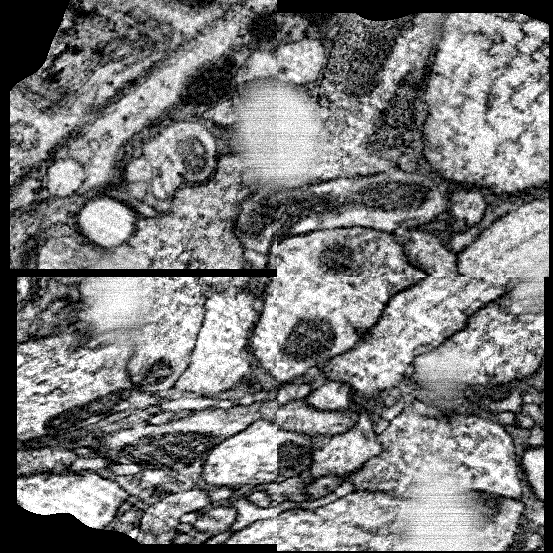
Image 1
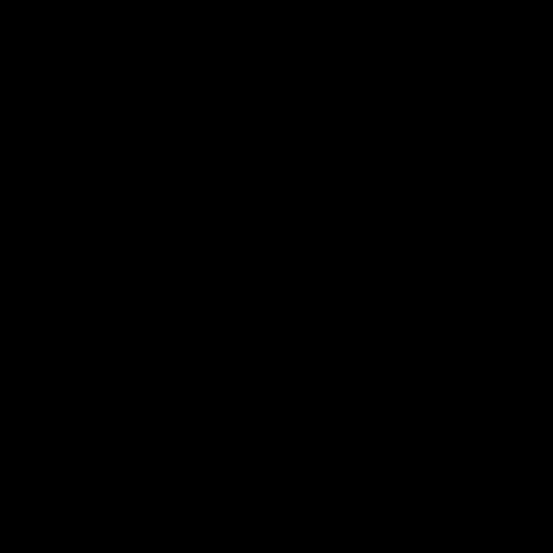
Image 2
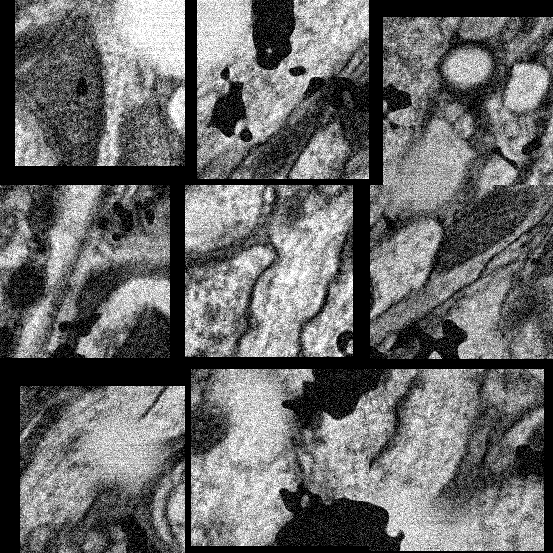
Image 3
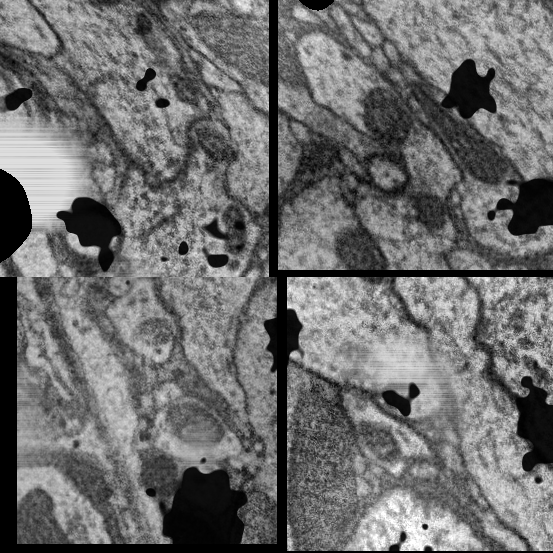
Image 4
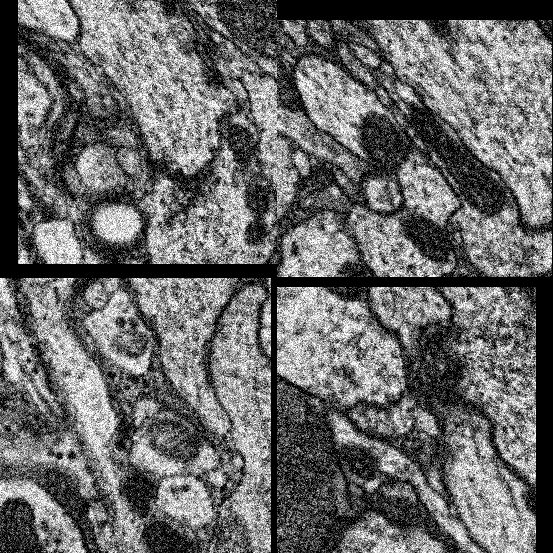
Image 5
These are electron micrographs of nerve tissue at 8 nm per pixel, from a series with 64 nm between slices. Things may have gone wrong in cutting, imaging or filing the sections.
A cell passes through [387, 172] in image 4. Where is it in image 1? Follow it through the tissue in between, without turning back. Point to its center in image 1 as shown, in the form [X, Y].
[335, 396]

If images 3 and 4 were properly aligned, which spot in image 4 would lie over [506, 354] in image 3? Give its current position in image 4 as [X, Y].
[223, 179]

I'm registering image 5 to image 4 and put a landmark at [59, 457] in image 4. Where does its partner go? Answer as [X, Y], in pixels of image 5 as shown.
[37, 467]

